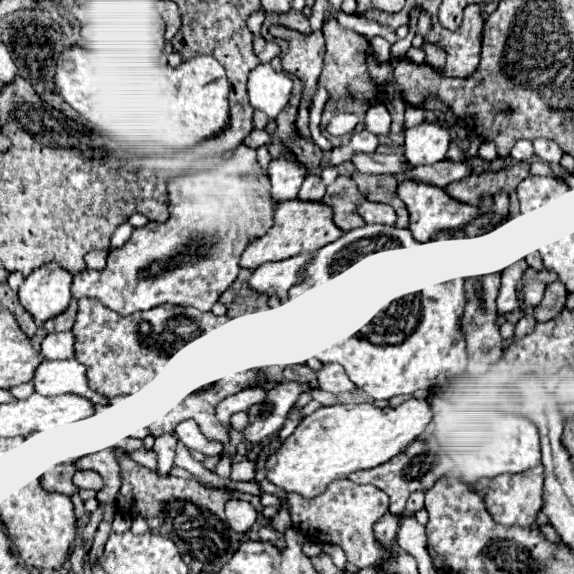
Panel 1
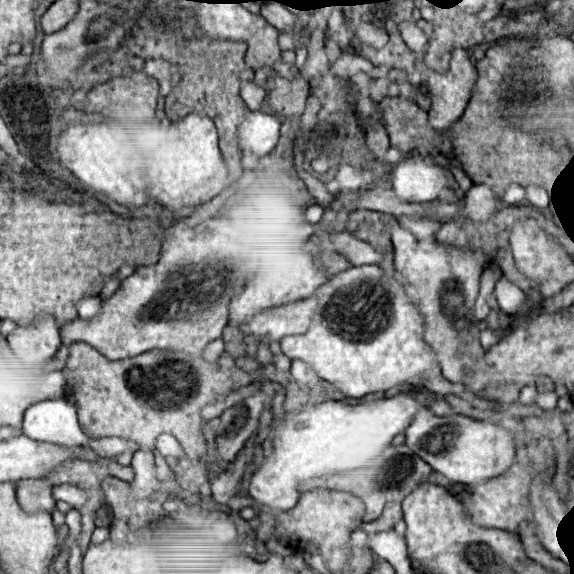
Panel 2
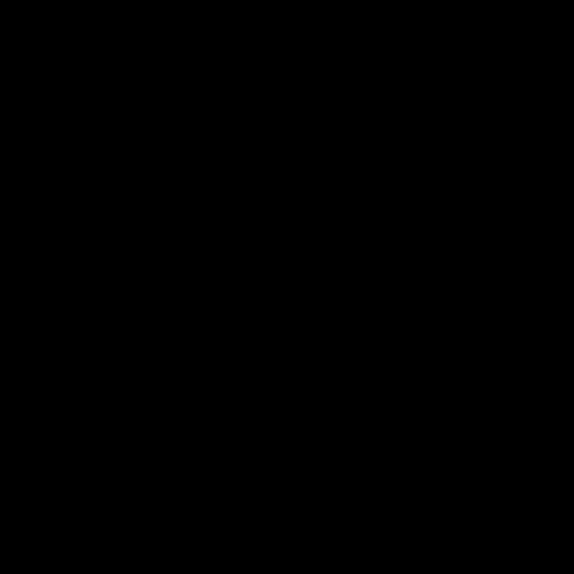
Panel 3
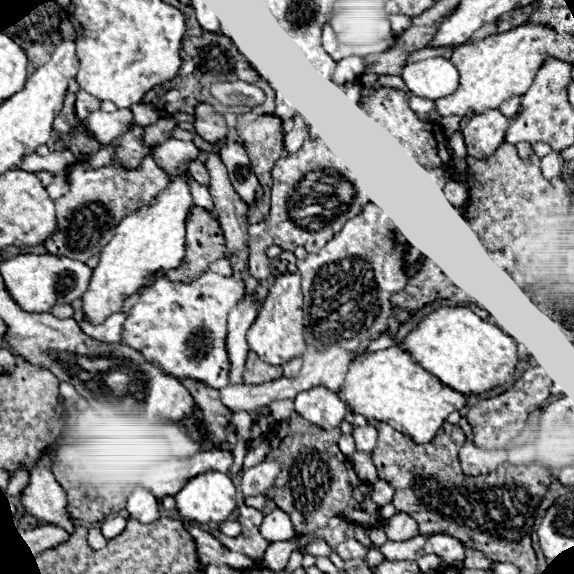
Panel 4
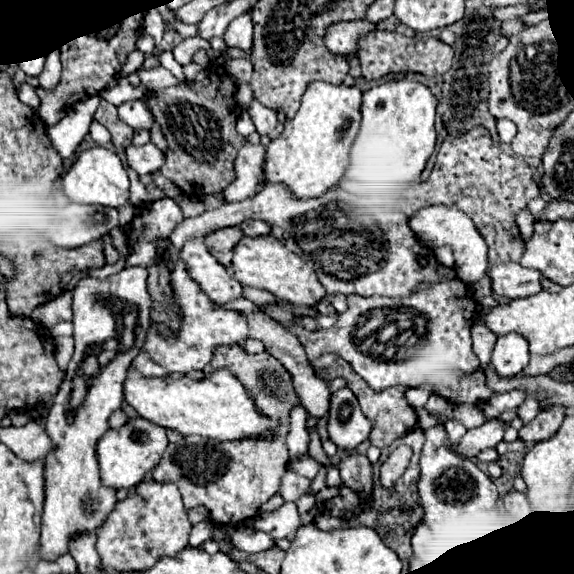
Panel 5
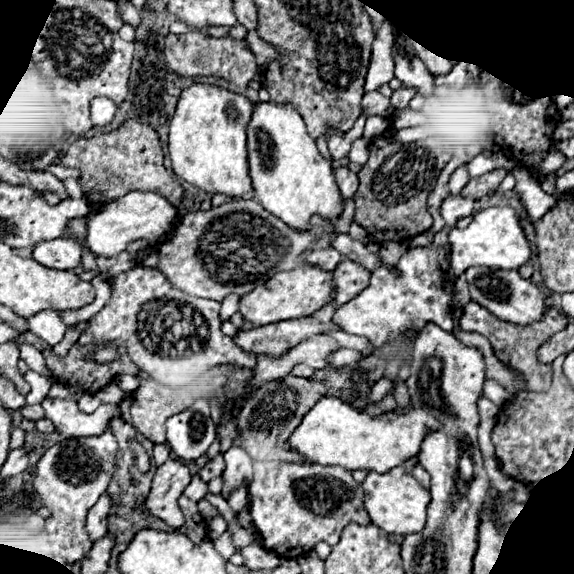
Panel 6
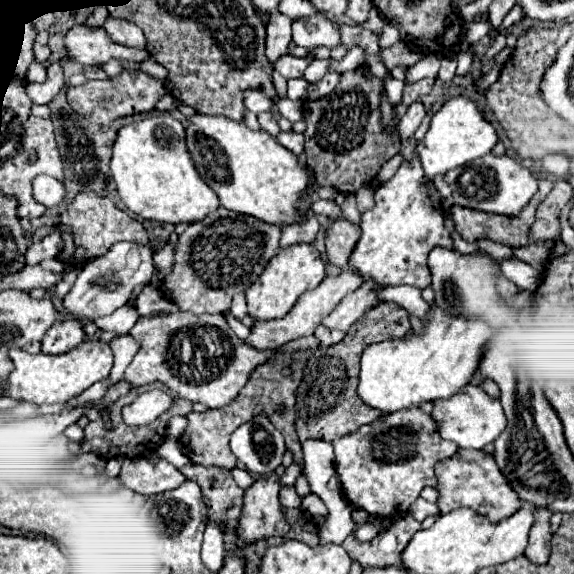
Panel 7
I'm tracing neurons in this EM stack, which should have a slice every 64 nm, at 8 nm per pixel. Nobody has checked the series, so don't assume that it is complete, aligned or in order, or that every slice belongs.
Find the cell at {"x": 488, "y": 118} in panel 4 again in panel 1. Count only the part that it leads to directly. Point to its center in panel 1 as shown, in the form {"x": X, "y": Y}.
{"x": 46, "y": 295}

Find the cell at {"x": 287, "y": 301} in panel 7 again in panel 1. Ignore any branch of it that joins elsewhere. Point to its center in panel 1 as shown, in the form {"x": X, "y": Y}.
{"x": 300, "y": 228}

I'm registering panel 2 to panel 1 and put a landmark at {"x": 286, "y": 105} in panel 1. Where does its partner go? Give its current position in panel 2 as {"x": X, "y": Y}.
{"x": 272, "y": 147}

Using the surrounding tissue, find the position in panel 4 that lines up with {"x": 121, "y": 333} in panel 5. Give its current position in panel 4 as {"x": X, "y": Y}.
{"x": 124, "y": 366}

